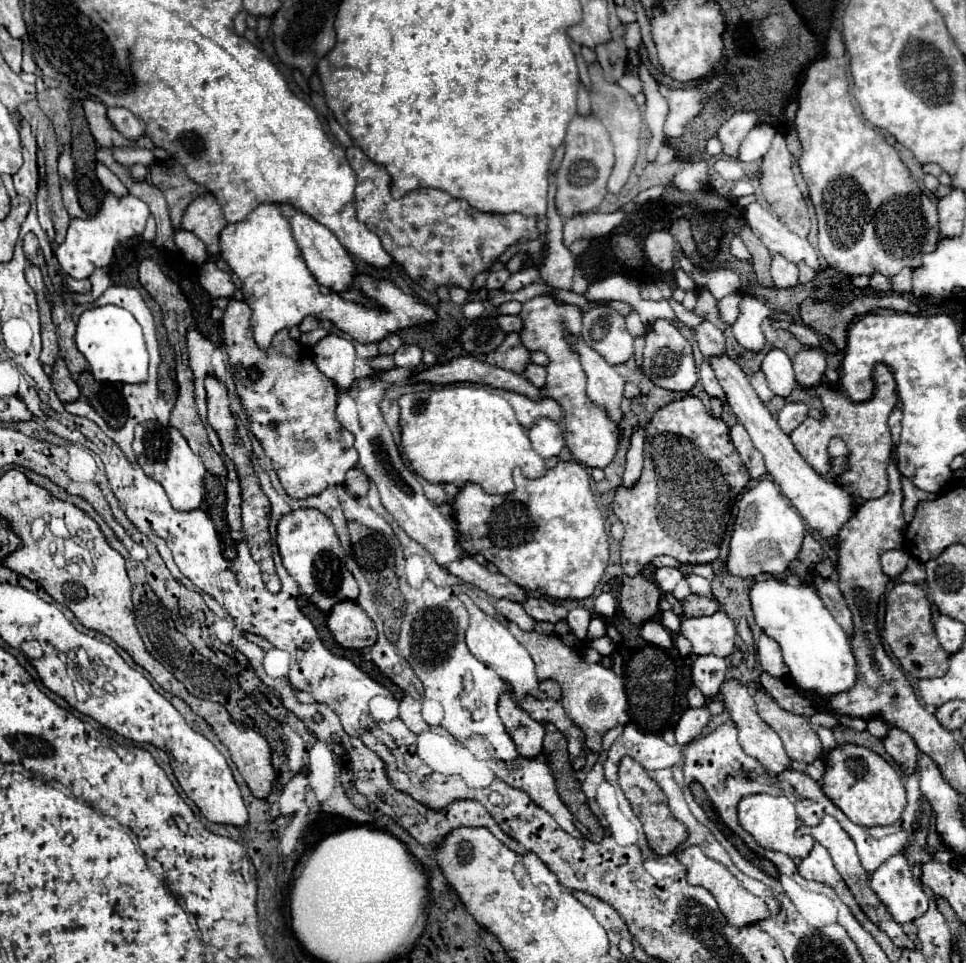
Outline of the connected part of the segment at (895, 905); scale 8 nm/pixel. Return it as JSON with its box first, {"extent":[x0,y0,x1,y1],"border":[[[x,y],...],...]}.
{"extent":[870,853,928,923],"border":[[[902,853],[886,859],[874,871],[870,887],[898,923],[914,921],[928,909],[928,897],[912,877],[910,863]]]}

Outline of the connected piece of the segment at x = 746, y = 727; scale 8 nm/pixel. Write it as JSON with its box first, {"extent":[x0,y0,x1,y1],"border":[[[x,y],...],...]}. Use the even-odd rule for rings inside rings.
{"extent":[718,679,790,775],"border":[[[726,679],[720,685],[718,699],[724,703],[724,707],[728,709],[732,721],[736,723],[736,727],[740,731],[740,745],[750,757],[758,759],[764,765],[764,769],[770,771],[772,775],[778,775],[780,771],[790,767],[790,759],[788,759],[788,755],[786,755],[786,751],[782,747],[782,741],[780,741],[778,733],[760,719],[760,715],[756,711],[756,705],[754,705],[754,699],[752,699],[752,691],[746,685],[742,685],[738,679]]]}

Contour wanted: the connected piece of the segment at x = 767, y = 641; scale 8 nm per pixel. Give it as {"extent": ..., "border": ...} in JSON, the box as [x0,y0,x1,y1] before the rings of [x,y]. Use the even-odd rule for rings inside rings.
{"extent":[764,635,788,679],"border":[[[764,635],[764,671],[768,671],[770,675],[782,679],[788,673],[788,667],[782,661],[782,653],[780,647],[774,639],[770,639],[768,635]]]}

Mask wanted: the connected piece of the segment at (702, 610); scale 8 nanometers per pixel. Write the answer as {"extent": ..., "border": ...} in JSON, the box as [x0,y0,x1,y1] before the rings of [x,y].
{"extent":[682,595,720,617],"border":[[[690,595],[686,601],[682,601],[682,605],[684,605],[684,617],[712,615],[720,609],[716,599],[706,599],[706,597],[698,597],[698,595]]]}

